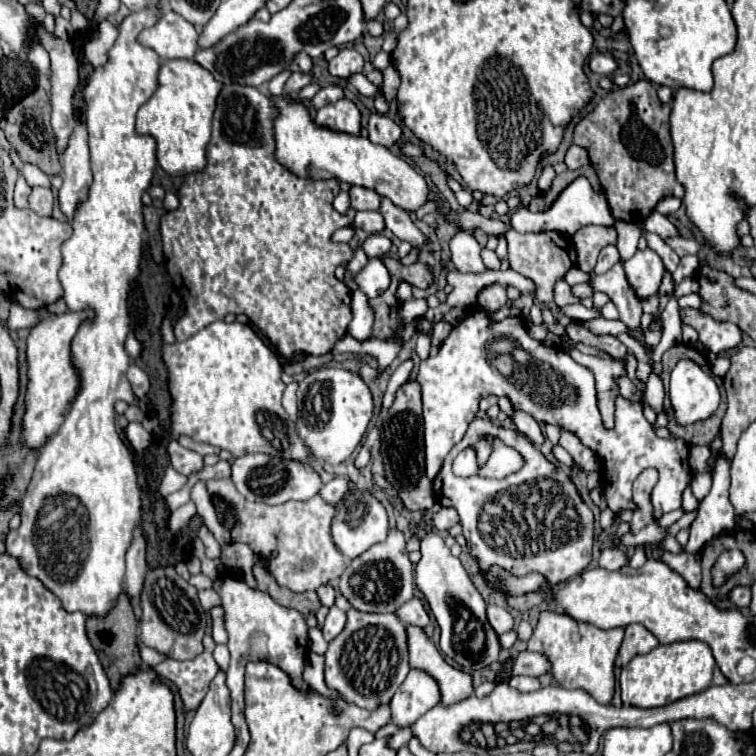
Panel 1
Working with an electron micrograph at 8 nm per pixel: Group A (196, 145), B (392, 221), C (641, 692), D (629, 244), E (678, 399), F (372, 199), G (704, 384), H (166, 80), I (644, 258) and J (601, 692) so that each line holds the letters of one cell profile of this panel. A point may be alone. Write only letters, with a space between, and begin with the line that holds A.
A H
B
C
D
E G
F
I
J

